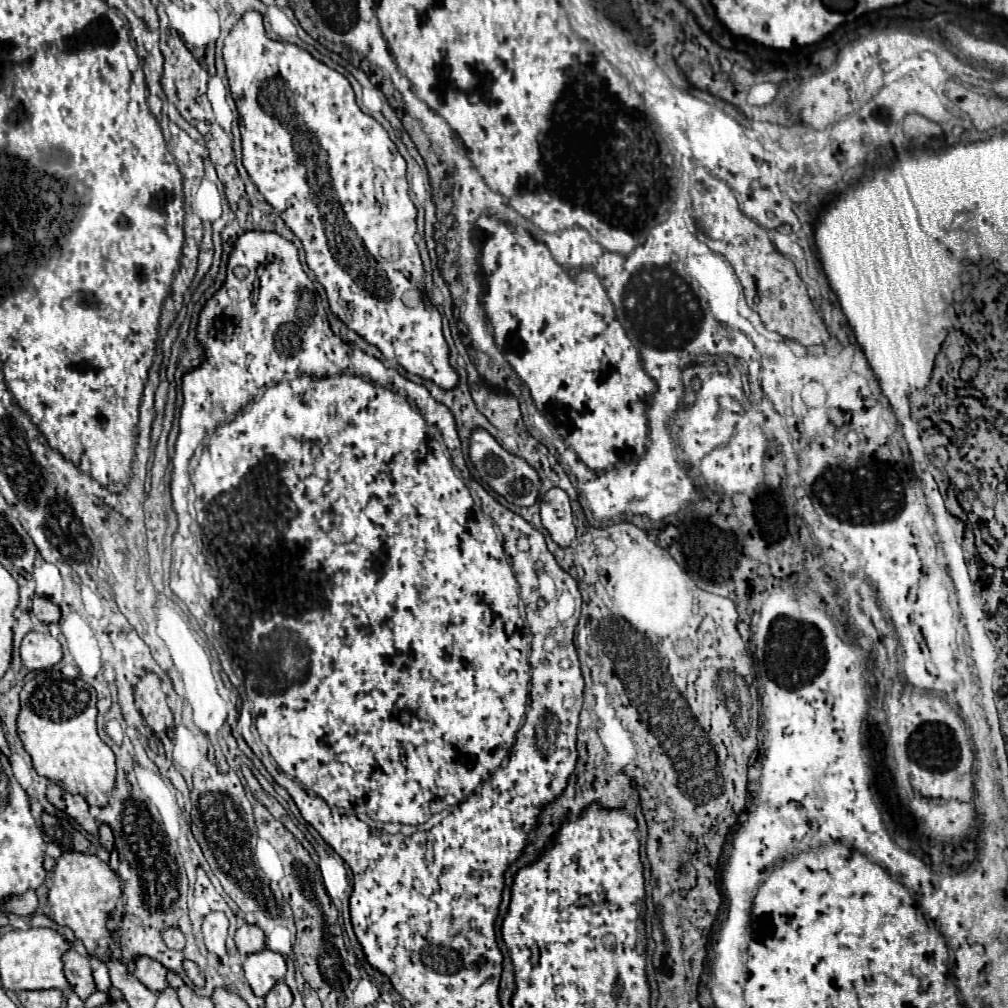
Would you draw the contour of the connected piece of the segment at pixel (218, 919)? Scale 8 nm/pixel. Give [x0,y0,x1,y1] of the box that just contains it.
[203,912,229,958]

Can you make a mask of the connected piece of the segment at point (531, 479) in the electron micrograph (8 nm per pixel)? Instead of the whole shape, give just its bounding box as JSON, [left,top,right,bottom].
[469,428,539,506]

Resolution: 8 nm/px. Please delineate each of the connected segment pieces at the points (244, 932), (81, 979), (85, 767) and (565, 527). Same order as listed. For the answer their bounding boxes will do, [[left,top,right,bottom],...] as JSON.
[[235,924,265,956],[65,950,97,1000],[17,670,115,806],[541,488,575,548]]

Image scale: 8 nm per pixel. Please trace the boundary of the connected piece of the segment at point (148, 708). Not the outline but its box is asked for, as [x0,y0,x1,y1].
[135,672,173,732]

